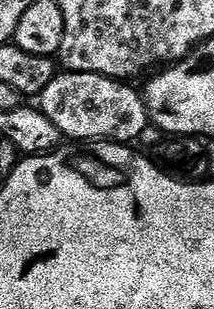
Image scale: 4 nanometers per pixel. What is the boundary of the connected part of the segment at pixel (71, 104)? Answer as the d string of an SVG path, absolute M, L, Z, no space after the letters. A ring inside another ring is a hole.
M92 72L55 73L52 84L44 88L40 96L40 108L52 124L62 133L63 139L78 144L88 142L137 143L146 126L151 125L146 110L146 100L141 93L133 90L126 80L100 76Z

